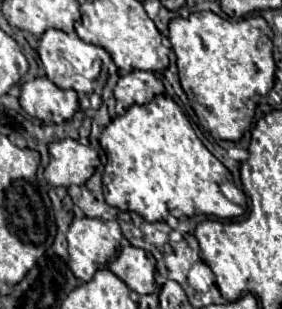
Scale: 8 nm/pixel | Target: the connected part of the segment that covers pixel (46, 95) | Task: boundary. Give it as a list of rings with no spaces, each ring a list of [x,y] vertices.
[[[34,78],[22,84],[20,106],[42,122],[62,124],[72,120],[78,110],[78,94],[74,90],[62,90],[48,78]]]

